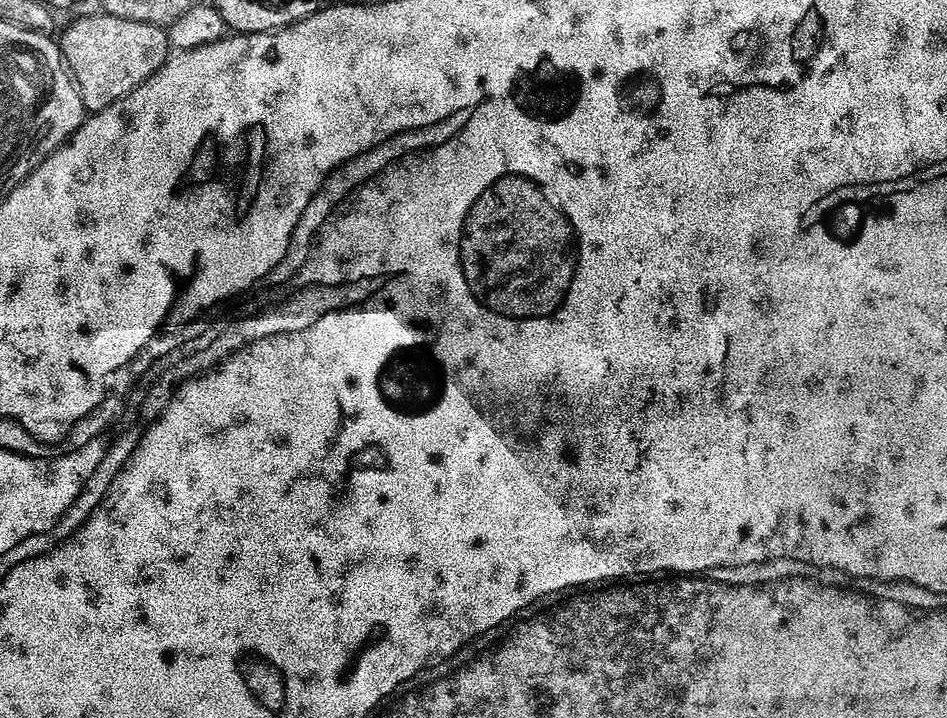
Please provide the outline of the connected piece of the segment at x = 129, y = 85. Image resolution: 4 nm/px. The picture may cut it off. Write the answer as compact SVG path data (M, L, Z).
M103 14L84 16L74 21L58 43L58 51L80 93L80 100L92 114L114 106L114 102L138 90L138 86L162 70L170 58L168 33L165 29L126 22L122 18Z

